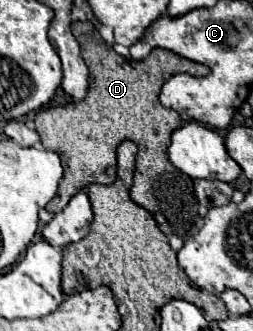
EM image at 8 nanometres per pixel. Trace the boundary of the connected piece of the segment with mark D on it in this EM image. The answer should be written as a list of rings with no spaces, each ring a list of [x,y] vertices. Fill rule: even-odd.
[[[84,21],[72,23],[72,33],[80,43],[82,57],[90,71],[90,87],[82,101],[68,103],[64,107],[52,107],[38,111],[34,117],[36,131],[42,139],[42,147],[54,153],[60,153],[64,165],[64,177],[60,179],[56,196],[46,205],[48,213],[60,213],[74,191],[72,187],[88,187],[90,183],[110,185],[116,181],[116,147],[120,141],[134,141],[138,145],[138,159],[134,171],[134,185],[130,197],[140,207],[148,209],[160,231],[170,235],[190,235],[198,223],[198,199],[194,195],[192,179],[178,171],[166,155],[170,145],[170,135],[182,125],[182,119],[176,111],[162,107],[158,101],[160,89],[176,73],[192,73],[201,77],[210,73],[206,65],[194,63],[190,59],[178,57],[166,49],[154,49],[142,61],[130,61],[102,41],[98,29]],[[102,155],[102,159],[100,159]]]

